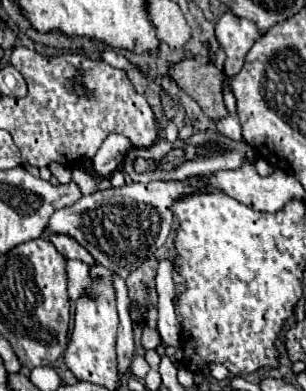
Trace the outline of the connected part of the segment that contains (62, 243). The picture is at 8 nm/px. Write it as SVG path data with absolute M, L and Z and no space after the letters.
M53 234L49 240L53 242L53 246L55 246L67 260L81 260L83 264L93 266L95 258L93 258L81 244L77 244L73 238L63 236L63 234Z

